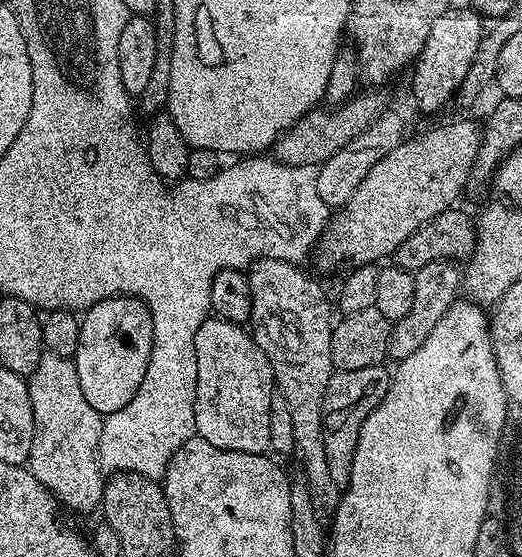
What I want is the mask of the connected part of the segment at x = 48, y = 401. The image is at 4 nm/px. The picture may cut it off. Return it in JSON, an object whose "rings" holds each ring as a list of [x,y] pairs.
{"rings":[[[44,353],[37,365],[37,369],[27,379],[27,388],[29,389],[29,401],[33,405],[33,417],[35,418],[35,436],[33,437],[29,470],[33,473],[33,477],[37,477],[39,484],[47,488],[62,506],[64,503],[65,506],[72,507],[75,511],[91,511],[94,507],[96,510],[103,502],[103,485],[105,482],[105,471],[99,462],[99,442],[101,441],[103,416],[100,415],[97,409],[93,409],[93,405],[89,405],[89,401],[85,401],[85,392],[81,389],[81,381],[77,381],[77,369],[75,368],[74,358],[66,359],[65,357],[57,357],[50,353]]]}

